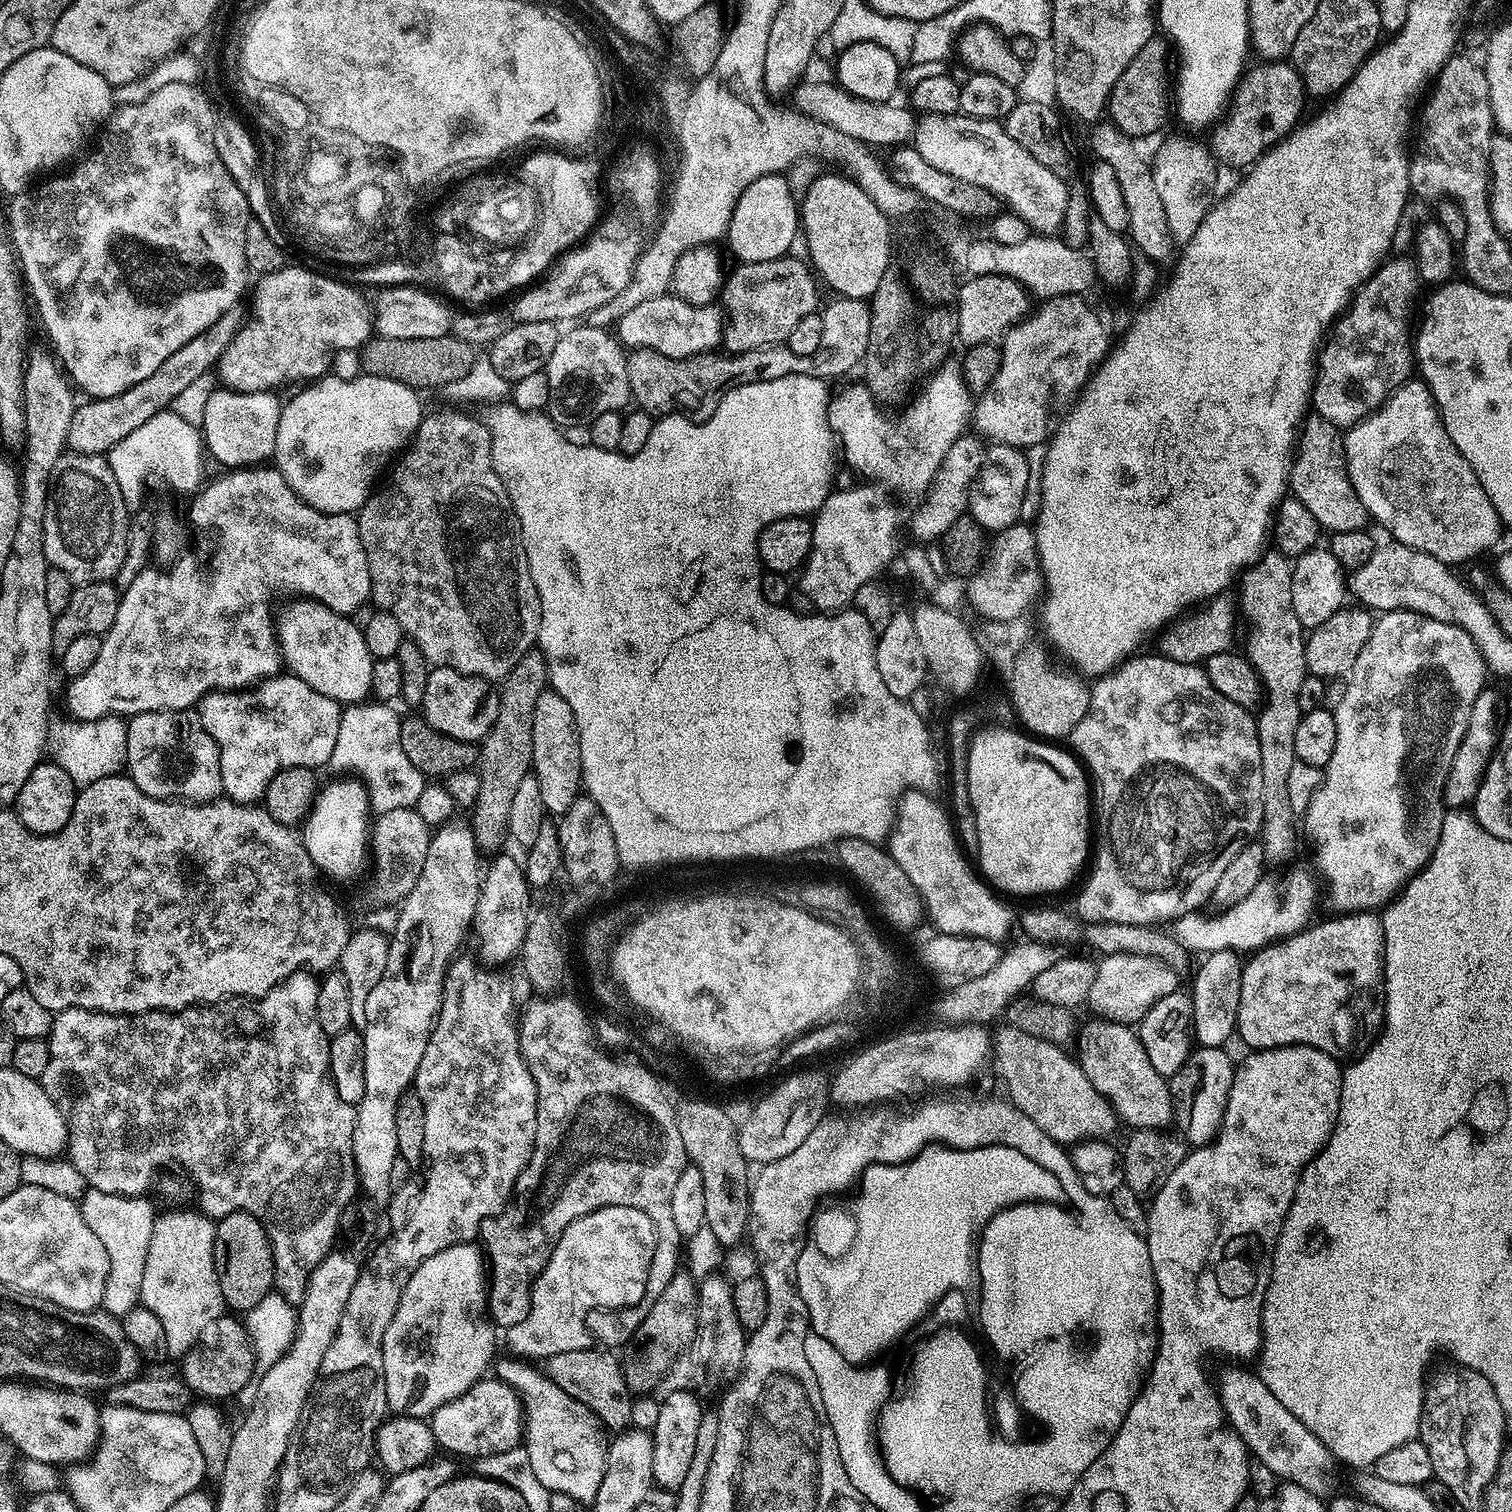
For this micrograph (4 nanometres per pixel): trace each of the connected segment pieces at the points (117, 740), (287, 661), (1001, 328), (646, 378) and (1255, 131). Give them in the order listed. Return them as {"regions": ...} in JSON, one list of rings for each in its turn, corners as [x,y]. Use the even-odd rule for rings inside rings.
{"regions":[[[[103,716],[101,720],[67,718],[51,725],[50,756],[78,786],[98,782],[98,778],[125,771],[128,762],[128,725],[121,717]]],[[[296,598],[289,608],[284,608],[280,612],[280,617],[274,620],[274,636],[278,641],[278,652],[282,657],[283,663],[286,665],[287,671],[293,676],[297,676],[310,685],[314,690],[318,690],[318,694],[326,694],[326,698],[336,700],[341,706],[351,706],[359,704],[369,699],[372,690],[372,661],[374,657],[370,654],[370,650],[366,650],[366,642],[364,641],[364,633],[359,623],[355,624],[355,619],[349,618],[347,615],[341,614],[335,608],[329,608],[327,604],[319,604],[317,600],[309,600],[307,598]]],[[[972,276],[961,283],[956,298],[958,314],[959,343],[964,346],[978,343],[996,342],[1003,337],[1009,328],[1019,324],[1029,315],[1028,300],[1030,296],[1024,287],[1009,277],[1004,276]]],[[[840,296],[833,304],[822,308],[822,342],[814,354],[794,354],[783,343],[768,348],[723,354],[713,350],[684,360],[670,358],[648,348],[634,348],[627,353],[626,374],[630,378],[630,396],[636,399],[635,407],[653,418],[686,416],[689,420],[709,420],[722,398],[738,386],[754,382],[774,382],[774,378],[787,376],[813,376],[833,382],[839,376],[861,367],[869,342],[869,314],[871,309],[863,299]]],[[[1256,62],[1247,69],[1222,119],[1211,129],[1210,151],[1221,165],[1247,170],[1275,144],[1279,144],[1293,128],[1301,123],[1306,93],[1296,69],[1288,62]]]]}

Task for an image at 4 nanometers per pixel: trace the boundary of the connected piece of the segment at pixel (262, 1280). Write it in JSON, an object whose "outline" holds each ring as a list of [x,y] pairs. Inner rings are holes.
{"outline":[[[235,1212],[219,1217],[215,1226],[214,1266],[222,1298],[233,1313],[247,1314],[254,1306],[258,1306],[258,1302],[262,1302],[262,1298],[266,1298],[268,1293],[273,1291],[276,1283],[272,1244],[262,1222],[249,1212]]]}

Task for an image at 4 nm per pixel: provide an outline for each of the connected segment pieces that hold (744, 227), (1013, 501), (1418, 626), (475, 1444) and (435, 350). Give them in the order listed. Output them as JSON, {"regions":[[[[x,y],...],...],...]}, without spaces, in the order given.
{"regions":[[[[772,173],[768,176],[758,178],[743,191],[735,204],[732,212],[731,222],[728,224],[728,235],[726,243],[729,244],[733,254],[741,263],[758,263],[772,261],[776,258],[785,257],[797,232],[800,230],[800,212],[797,199],[793,198],[790,186],[782,174]]],[[[989,443],[982,452],[982,463],[968,489],[967,515],[989,533],[1001,532],[1021,519],[1023,499],[1029,490],[1030,460],[1021,449],[1005,444]]],[[[1386,612],[1373,623],[1372,633],[1362,646],[1362,654],[1358,654],[1358,662],[1354,662],[1351,672],[1346,677],[1348,685],[1340,696],[1340,701],[1334,707],[1338,742],[1334,742],[1334,754],[1330,754],[1330,762],[1322,769],[1320,788],[1313,794],[1312,801],[1302,817],[1302,832],[1308,835],[1312,843],[1312,852],[1316,855],[1316,864],[1320,867],[1320,876],[1328,883],[1328,900],[1332,903],[1332,912],[1347,914],[1350,912],[1371,912],[1380,910],[1396,899],[1401,888],[1412,877],[1417,876],[1430,862],[1434,850],[1442,834],[1442,822],[1446,805],[1444,802],[1444,787],[1446,778],[1452,769],[1454,754],[1458,754],[1458,746],[1466,734],[1466,726],[1470,722],[1470,710],[1474,710],[1474,698],[1486,687],[1486,669],[1484,659],[1474,646],[1474,638],[1453,624],[1438,622],[1429,616],[1417,612]]],[[[482,1378],[473,1388],[466,1390],[458,1398],[454,1398],[448,1404],[443,1404],[437,1412],[432,1413],[430,1425],[437,1445],[441,1449],[453,1452],[448,1453],[453,1457],[470,1456],[477,1458],[481,1456],[502,1454],[521,1443],[524,1431],[524,1409],[520,1403],[519,1396],[509,1384],[499,1378]]],[[[449,334],[436,338],[386,338],[377,335],[369,339],[359,349],[360,364],[369,376],[381,376],[384,379],[397,380],[408,388],[423,390],[423,388],[436,388],[443,390],[448,384],[453,384],[474,363],[473,349],[464,341],[459,341]]]]}

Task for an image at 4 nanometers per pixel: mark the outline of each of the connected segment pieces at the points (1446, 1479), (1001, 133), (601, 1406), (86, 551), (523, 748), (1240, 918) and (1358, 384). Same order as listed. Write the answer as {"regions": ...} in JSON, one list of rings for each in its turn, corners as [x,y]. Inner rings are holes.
{"regions":[[[[1482,1375],[1427,1377],[1424,1386],[1424,1409],[1420,1415],[1420,1435],[1418,1439],[1430,1453],[1432,1475],[1441,1480],[1452,1491],[1452,1496],[1464,1508],[1479,1509],[1484,1503],[1484,1494],[1488,1491],[1486,1478],[1490,1472],[1496,1472],[1500,1453],[1506,1446],[1504,1414],[1499,1404],[1495,1388]],[[1460,1442],[1464,1458],[1460,1456]],[[1464,1464],[1472,1464],[1478,1474],[1464,1480]]],[[[957,114],[921,115],[919,117],[914,146],[930,166],[942,170],[942,174],[954,174],[954,178],[966,178],[966,182],[975,182],[982,186],[982,190],[990,190],[992,194],[1007,205],[1013,213],[1021,216],[1028,222],[1036,234],[1056,234],[1061,231],[1064,222],[1064,211],[1068,205],[1069,185],[1064,185],[1065,177],[1056,174],[1042,166],[1029,150],[1020,146],[1014,138],[1010,138],[1005,125],[999,120],[979,120],[973,116]]],[[[589,1346],[582,1350],[569,1350],[566,1354],[554,1354],[547,1357],[543,1364],[542,1371],[550,1382],[566,1390],[570,1398],[578,1398],[582,1406],[586,1406],[600,1419],[605,1429],[624,1430],[631,1425],[634,1396],[628,1391],[619,1359],[611,1351]]],[[[65,454],[54,466],[52,488],[48,491],[44,519],[44,553],[49,565],[62,570],[73,585],[103,584],[111,581],[122,566],[128,549],[130,505],[124,500],[124,489],[104,456]]],[[[533,650],[526,653],[506,674],[504,680],[499,681],[497,717],[494,724],[478,748],[478,796],[470,809],[472,822],[470,829],[476,840],[476,847],[481,853],[496,854],[509,839],[508,819],[510,818],[510,802],[514,802],[514,793],[522,778],[530,774],[532,766],[532,714],[534,702],[546,690],[548,684],[548,667],[544,661],[544,653]]],[[[1292,876],[1285,884],[1272,885],[1267,879],[1258,882],[1242,902],[1221,911],[1220,916],[1207,920],[1199,911],[1180,917],[1174,924],[1174,935],[1178,943],[1189,953],[1233,950],[1239,954],[1252,954],[1270,944],[1283,940],[1285,936],[1294,936],[1303,928],[1309,927],[1313,919],[1312,906],[1316,892],[1308,876]]],[[[1400,254],[1395,258],[1385,259],[1373,276],[1356,291],[1351,304],[1333,323],[1318,352],[1318,367],[1310,401],[1315,415],[1326,418],[1326,422],[1341,430],[1353,428],[1357,422],[1382,407],[1396,389],[1408,383],[1414,372],[1412,311],[1416,308],[1420,288],[1422,289],[1422,281],[1416,269],[1415,259]]]]}

